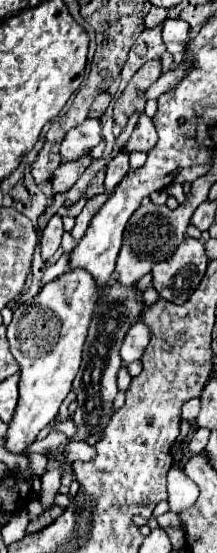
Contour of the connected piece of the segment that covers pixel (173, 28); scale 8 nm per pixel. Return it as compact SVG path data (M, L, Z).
M164 20L162 22L162 38L168 52L184 52L188 44L190 26L184 20Z

